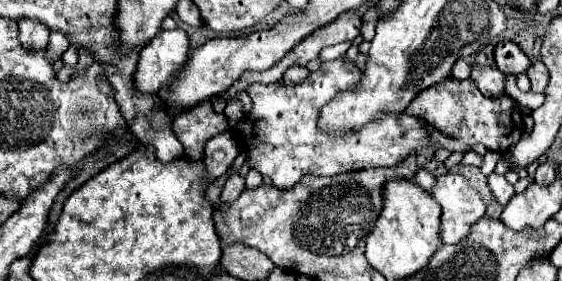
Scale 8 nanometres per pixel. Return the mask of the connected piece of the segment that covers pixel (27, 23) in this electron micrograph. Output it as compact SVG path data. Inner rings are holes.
M20 19L20 43L26 49L36 51L38 47L46 47L48 45L48 35L50 29L44 27L44 23L36 21L36 19Z

